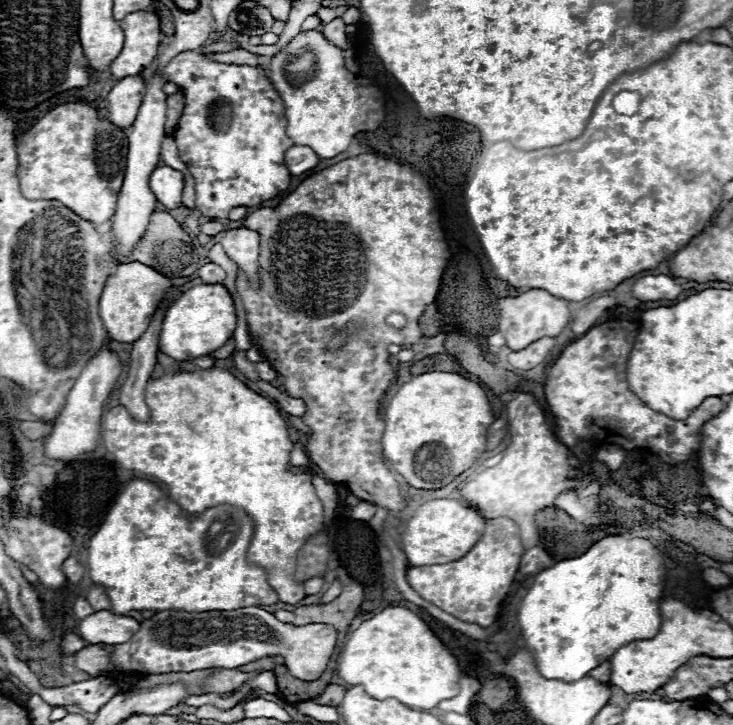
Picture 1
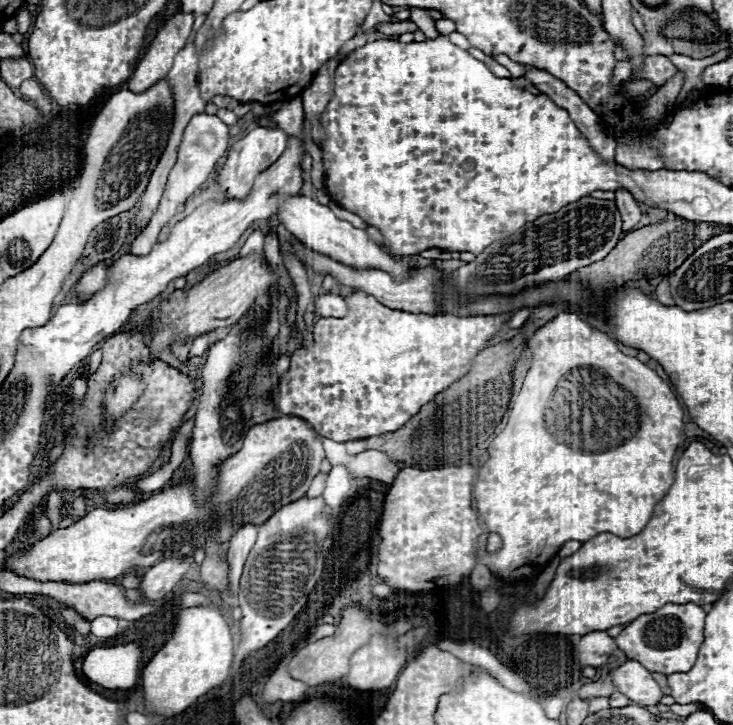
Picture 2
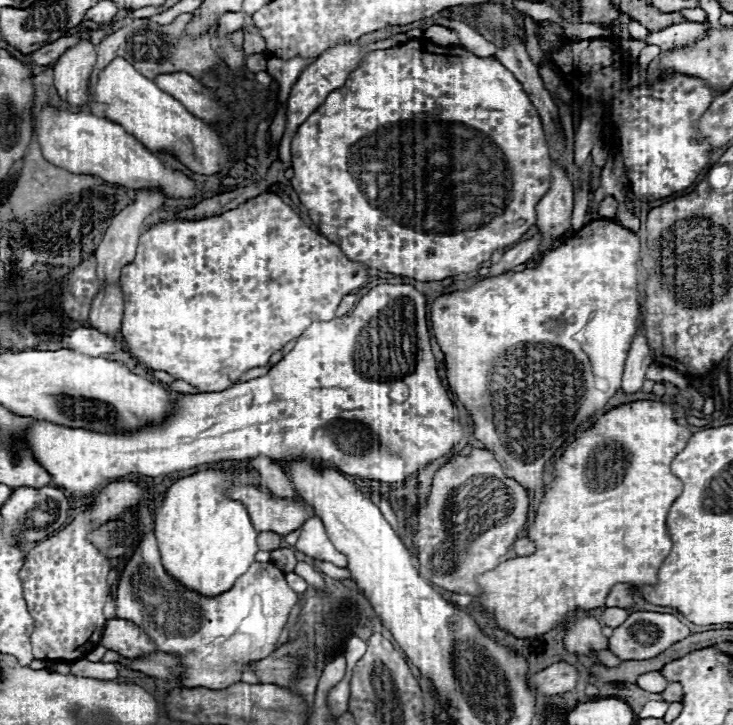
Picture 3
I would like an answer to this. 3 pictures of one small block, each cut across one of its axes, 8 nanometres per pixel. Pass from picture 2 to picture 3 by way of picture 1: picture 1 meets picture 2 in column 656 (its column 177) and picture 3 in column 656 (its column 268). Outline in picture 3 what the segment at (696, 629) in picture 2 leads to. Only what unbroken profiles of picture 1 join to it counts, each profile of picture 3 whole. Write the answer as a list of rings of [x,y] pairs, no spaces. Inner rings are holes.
[[[632,612],[628,620],[622,626],[614,628],[614,634],[608,640],[608,650],[616,654],[620,660],[646,660],[654,658],[672,644],[684,640],[690,636],[690,630],[686,624],[682,624],[672,614],[660,614],[660,612]]]

